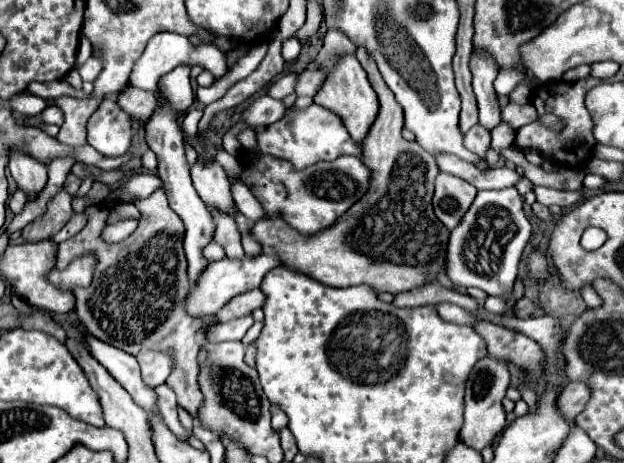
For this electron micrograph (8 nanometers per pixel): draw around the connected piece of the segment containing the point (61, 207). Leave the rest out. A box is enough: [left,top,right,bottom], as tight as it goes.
[22,187,72,241]

